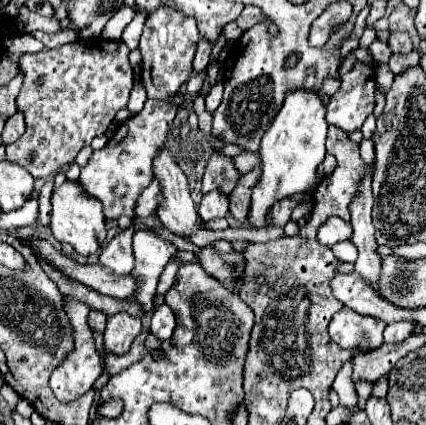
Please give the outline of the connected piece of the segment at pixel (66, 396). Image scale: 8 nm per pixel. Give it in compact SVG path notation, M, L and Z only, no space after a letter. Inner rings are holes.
M67 298L65 312L67 312L69 322L71 322L71 328L73 328L73 350L71 350L71 352L63 358L63 362L53 370L53 374L51 374L51 390L53 390L53 394L55 394L61 402L71 402L71 400L77 400L79 396L83 396L83 394L93 386L93 382L103 374L103 360L101 360L99 354L97 354L95 340L93 340L93 332L91 332L91 328L87 326L89 306L77 302L77 300L73 300L73 298Z

